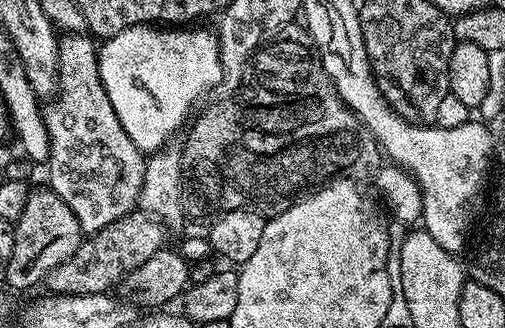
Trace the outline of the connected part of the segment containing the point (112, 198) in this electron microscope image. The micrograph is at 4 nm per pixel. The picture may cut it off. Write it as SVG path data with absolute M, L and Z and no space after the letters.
M64 34L58 41L56 91L42 108L44 126L50 142L50 154L46 161L46 184L58 194L58 198L62 198L62 202L66 202L66 206L70 206L74 218L78 218L81 233L91 234L118 222L137 207L146 160L136 149L134 142L130 142L130 134L122 130L118 114L114 114L114 106L110 106L110 98L106 98L106 90L102 86L98 70L100 54L97 41L88 34Z

